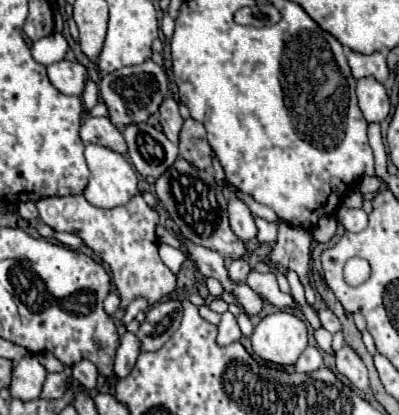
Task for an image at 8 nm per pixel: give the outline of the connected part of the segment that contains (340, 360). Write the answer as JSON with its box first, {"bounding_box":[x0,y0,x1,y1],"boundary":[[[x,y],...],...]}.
{"bounding_box":[335,345,369,391],"boundary":[[[343,345],[343,347],[335,353],[335,359],[337,359],[337,371],[339,371],[341,375],[345,375],[357,389],[365,391],[365,389],[369,387],[367,367],[365,367],[365,363],[361,361],[361,357],[355,353],[353,347]]]}

